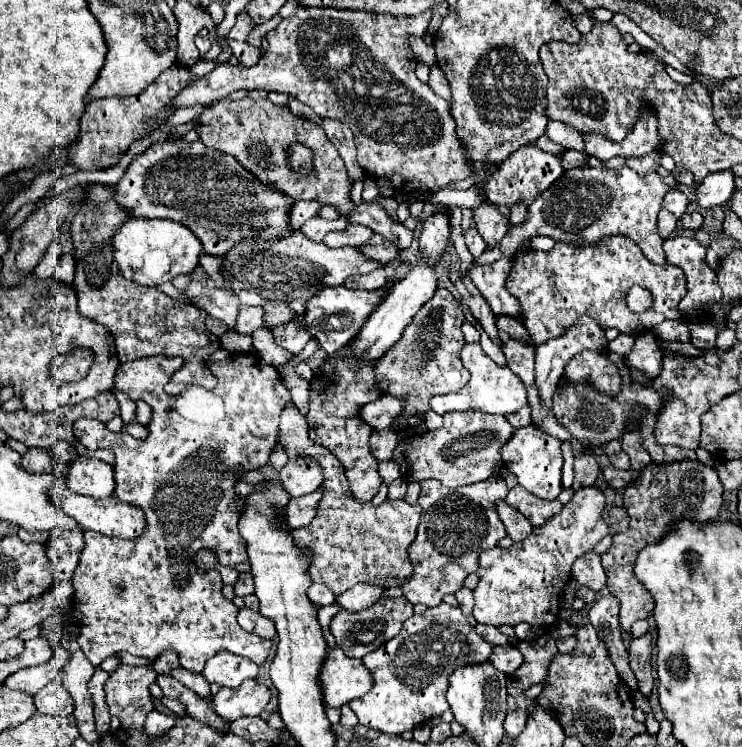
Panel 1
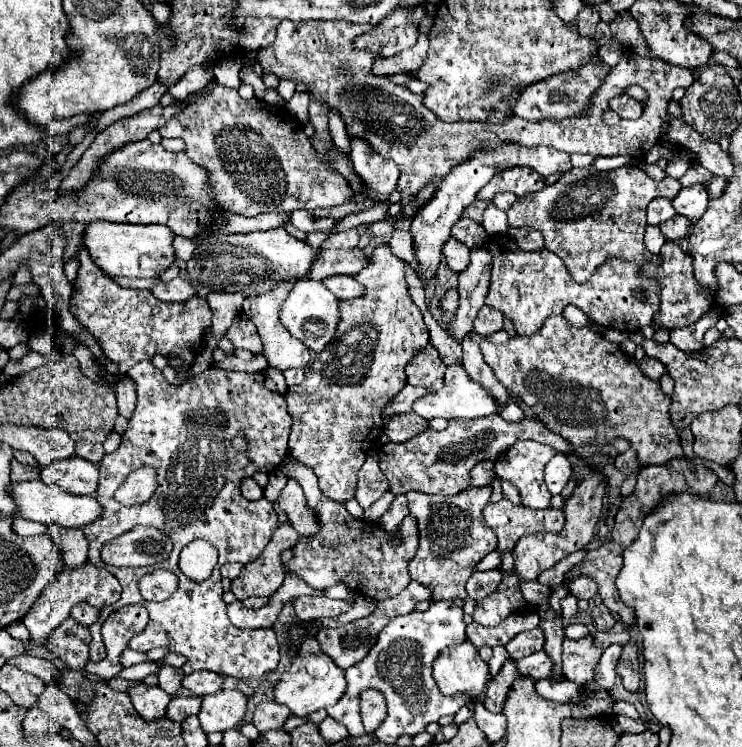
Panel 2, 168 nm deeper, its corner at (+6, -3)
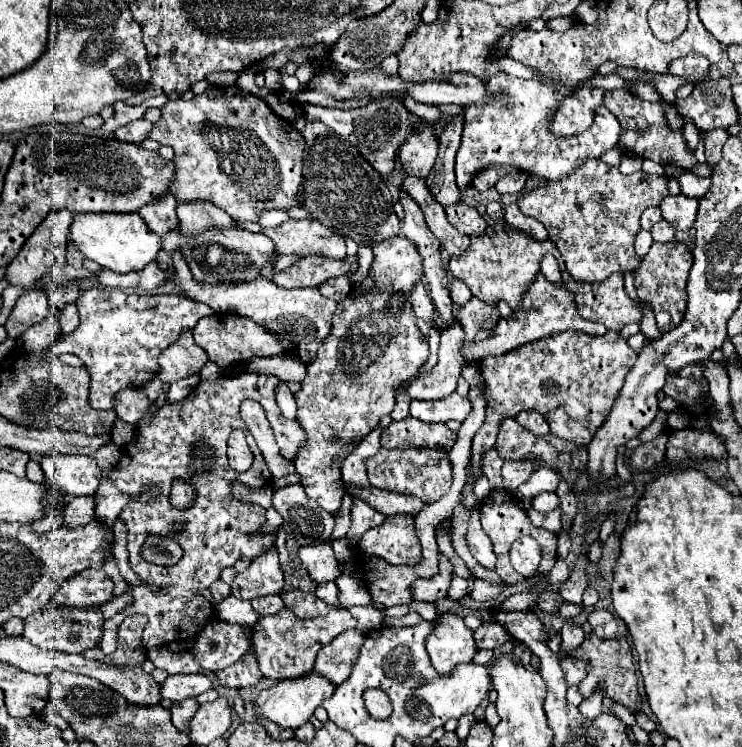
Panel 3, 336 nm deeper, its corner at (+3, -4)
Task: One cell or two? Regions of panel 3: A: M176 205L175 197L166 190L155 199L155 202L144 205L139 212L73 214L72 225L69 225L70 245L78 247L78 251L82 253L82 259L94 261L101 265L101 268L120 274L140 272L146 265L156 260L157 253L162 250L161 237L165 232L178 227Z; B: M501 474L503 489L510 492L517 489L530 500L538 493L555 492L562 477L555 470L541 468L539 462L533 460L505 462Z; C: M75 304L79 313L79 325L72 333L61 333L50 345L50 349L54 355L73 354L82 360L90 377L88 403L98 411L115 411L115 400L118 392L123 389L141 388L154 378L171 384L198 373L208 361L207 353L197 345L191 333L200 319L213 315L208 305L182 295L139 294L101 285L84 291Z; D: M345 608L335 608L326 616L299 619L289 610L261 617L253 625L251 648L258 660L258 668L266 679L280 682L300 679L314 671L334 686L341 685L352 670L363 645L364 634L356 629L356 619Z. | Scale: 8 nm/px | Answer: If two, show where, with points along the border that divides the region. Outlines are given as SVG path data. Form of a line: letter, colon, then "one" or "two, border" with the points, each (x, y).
A: two, border (138, 212), (137, 214), (145, 224), (160, 237)
B: two, border (539, 468), (528, 478), (516, 488)
C: two, border (190, 330), (185, 329), (158, 356), (157, 377)
D: two, border (355, 628), (344, 630), (328, 642), (316, 654), (312, 667), (313, 670)

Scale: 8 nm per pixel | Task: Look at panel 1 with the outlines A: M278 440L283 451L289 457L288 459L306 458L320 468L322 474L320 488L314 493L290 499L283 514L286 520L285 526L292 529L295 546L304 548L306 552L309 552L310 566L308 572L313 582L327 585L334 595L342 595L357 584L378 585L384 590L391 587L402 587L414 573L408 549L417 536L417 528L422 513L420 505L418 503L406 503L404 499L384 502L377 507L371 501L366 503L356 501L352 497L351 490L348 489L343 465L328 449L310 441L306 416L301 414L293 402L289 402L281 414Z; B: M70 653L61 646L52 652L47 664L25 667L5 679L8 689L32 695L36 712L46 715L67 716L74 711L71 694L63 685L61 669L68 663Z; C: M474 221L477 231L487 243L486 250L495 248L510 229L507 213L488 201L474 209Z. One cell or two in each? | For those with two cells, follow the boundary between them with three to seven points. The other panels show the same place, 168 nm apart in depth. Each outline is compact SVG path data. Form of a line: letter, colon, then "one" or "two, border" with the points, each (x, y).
A: two, border (321, 487), (321, 495), (316, 503), (312, 519), (305, 526), (292, 530)
B: two, border (59, 678), (52, 679), (33, 696)
C: one

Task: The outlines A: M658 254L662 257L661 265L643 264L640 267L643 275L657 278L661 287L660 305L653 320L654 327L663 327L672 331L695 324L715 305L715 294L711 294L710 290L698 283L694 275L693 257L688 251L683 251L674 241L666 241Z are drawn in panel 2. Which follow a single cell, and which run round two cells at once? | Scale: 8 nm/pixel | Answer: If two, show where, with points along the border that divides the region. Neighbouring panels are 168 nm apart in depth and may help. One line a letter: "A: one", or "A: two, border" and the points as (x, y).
A: one

